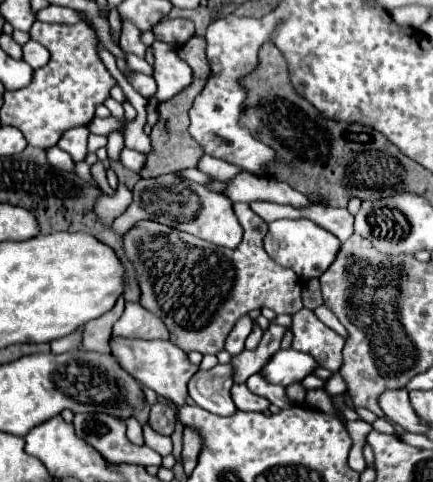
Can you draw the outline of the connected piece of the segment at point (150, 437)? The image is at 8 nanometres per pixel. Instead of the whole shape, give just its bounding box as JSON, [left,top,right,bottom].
[143,423,173,457]

